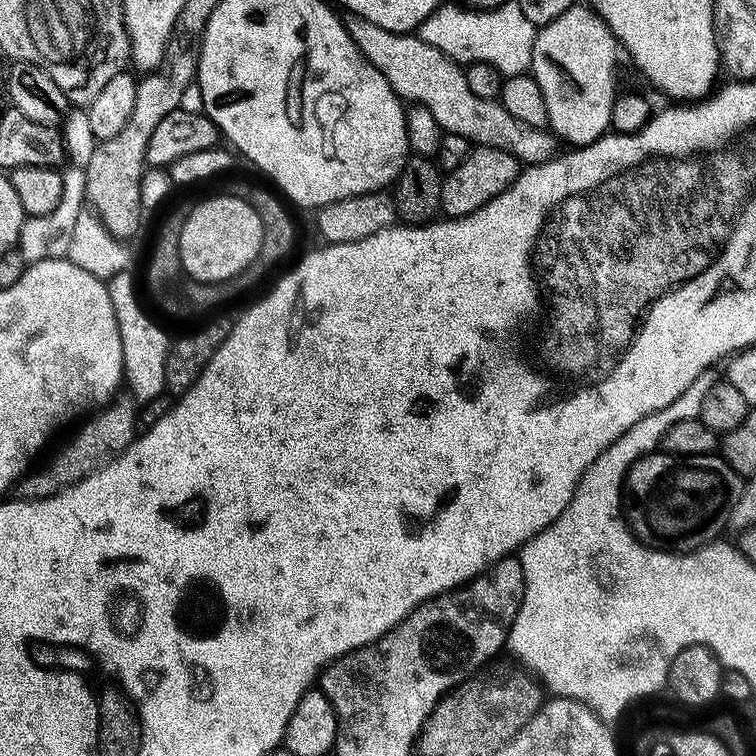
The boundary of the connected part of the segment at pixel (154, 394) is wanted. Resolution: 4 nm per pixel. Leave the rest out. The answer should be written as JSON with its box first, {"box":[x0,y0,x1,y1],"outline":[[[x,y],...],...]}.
{"box":[107,270,170,402],"outline":[[[125,270],[107,281],[110,302],[114,302],[114,314],[118,318],[118,330],[122,334],[122,358],[124,359],[123,383],[128,384],[133,400],[143,402],[165,395],[166,358],[170,347],[167,336],[150,317],[144,313],[136,288],[132,285],[131,271]]]}

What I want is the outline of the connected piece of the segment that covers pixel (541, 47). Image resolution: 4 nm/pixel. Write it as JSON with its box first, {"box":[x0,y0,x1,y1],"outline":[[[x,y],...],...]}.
{"box":[530,2,619,147],"outline":[[[574,2],[554,22],[537,29],[530,74],[542,90],[551,131],[573,147],[584,147],[605,135],[612,122],[614,68],[619,41],[594,8]]]}

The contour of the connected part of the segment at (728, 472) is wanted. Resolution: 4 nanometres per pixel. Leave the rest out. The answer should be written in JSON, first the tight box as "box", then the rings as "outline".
{"box":[622,450,745,552],"outline":[[[657,450],[649,452],[640,460],[634,462],[634,466],[630,466],[628,476],[624,479],[624,490],[622,493],[622,508],[626,513],[626,523],[635,534],[637,540],[641,540],[650,548],[658,548],[662,552],[693,552],[699,548],[704,548],[707,544],[713,543],[717,539],[716,536],[725,527],[729,527],[732,511],[740,497],[740,491],[744,489],[745,481],[724,461],[719,455],[713,454],[710,456],[672,456],[669,452]]]}

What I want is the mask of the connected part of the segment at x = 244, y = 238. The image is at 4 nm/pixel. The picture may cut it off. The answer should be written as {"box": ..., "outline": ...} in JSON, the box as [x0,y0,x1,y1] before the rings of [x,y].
{"box":[180,196,264,284],"outline":[[[212,196],[192,209],[187,209],[184,225],[180,231],[180,261],[184,273],[191,280],[200,280],[203,284],[223,284],[237,279],[239,272],[247,270],[257,263],[260,247],[264,241],[264,231],[260,216],[253,210],[247,199],[236,196]]]}

